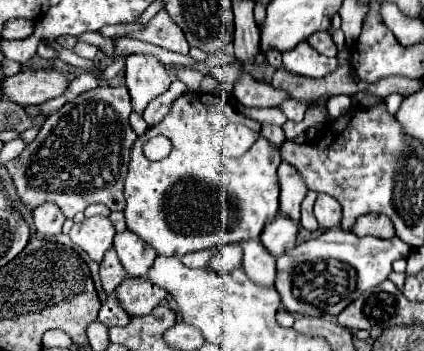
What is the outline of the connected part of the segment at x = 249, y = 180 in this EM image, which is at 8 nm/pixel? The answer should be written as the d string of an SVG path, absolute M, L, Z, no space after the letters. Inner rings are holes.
M187 92L171 104L171 110L157 126L151 126L133 144L129 174L125 180L127 228L135 232L137 236L141 236L147 244L151 244L157 250L157 254L179 258L189 252L207 250L207 248L215 248L215 246L229 244L229 242L243 242L243 240L259 238L265 224L275 218L279 210L279 184L277 184L277 168L281 164L279 148L271 144L265 136L259 136L257 142L251 146L251 150L243 154L241 158L227 158L215 152L211 144L211 134L215 128L221 128L229 122L245 124L251 130L261 132L261 126L255 120L235 112L221 96L203 94L203 92ZM157 134L167 134L173 148L167 158L151 162L143 154L143 144Z

